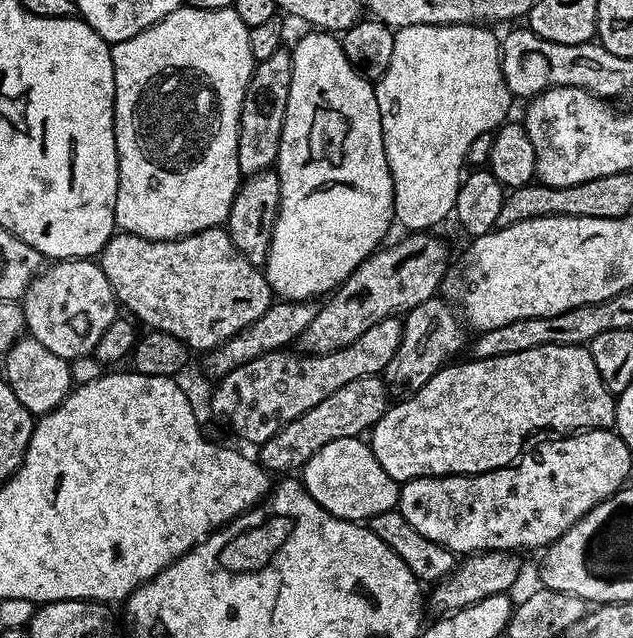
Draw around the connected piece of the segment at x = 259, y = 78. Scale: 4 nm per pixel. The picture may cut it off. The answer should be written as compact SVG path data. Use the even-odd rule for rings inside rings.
M280 49L258 62L243 97L241 124L237 138L237 156L242 176L268 171L276 164L279 141L283 133L283 117L287 113L287 97L291 89L293 57L288 50Z

